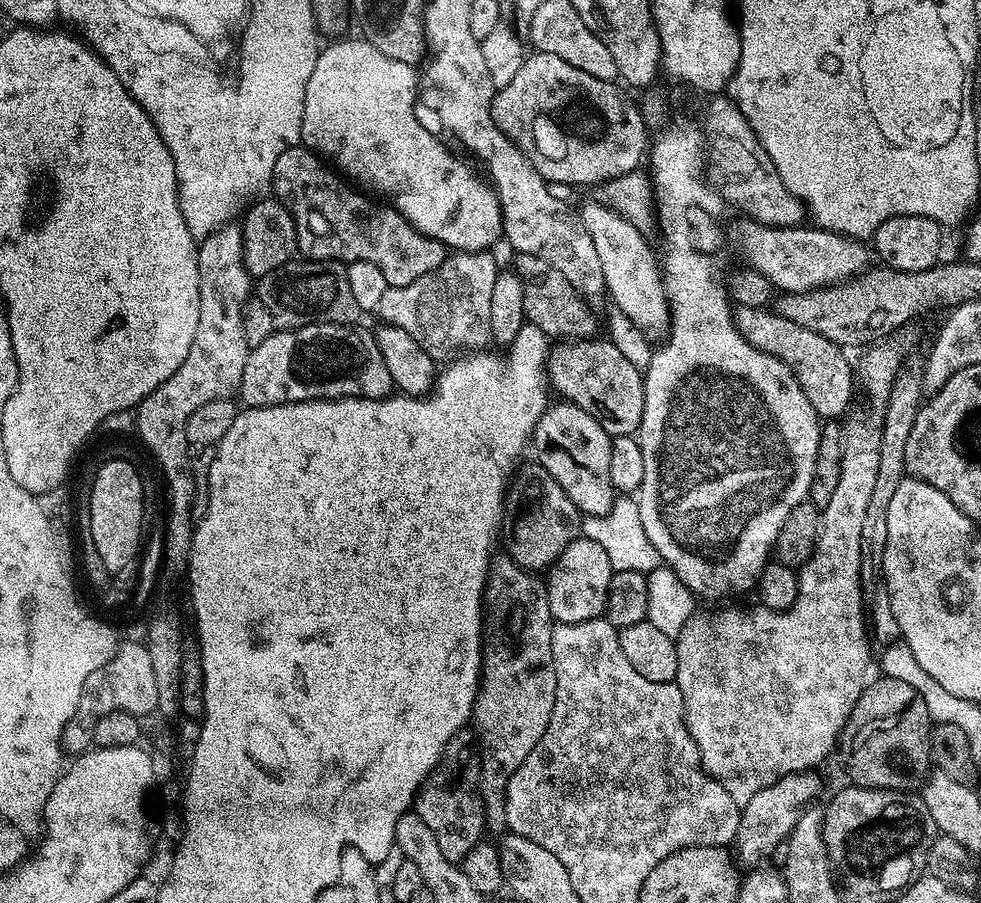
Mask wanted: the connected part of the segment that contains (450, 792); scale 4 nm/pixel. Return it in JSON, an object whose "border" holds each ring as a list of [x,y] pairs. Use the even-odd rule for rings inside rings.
{"border":[[[459,735],[450,738],[450,742],[444,747],[444,753],[440,756],[440,761],[421,784],[414,801],[415,812],[422,818],[422,822],[426,822],[426,826],[430,826],[430,831],[433,832],[439,848],[442,849],[442,854],[446,854],[446,858],[450,858],[450,862],[455,865],[459,865],[470,850],[473,850],[476,844],[483,841],[486,836],[484,834],[484,816],[486,817],[484,801],[476,794],[472,794],[469,800],[460,800],[460,792],[456,789],[460,784],[461,742]]]}

